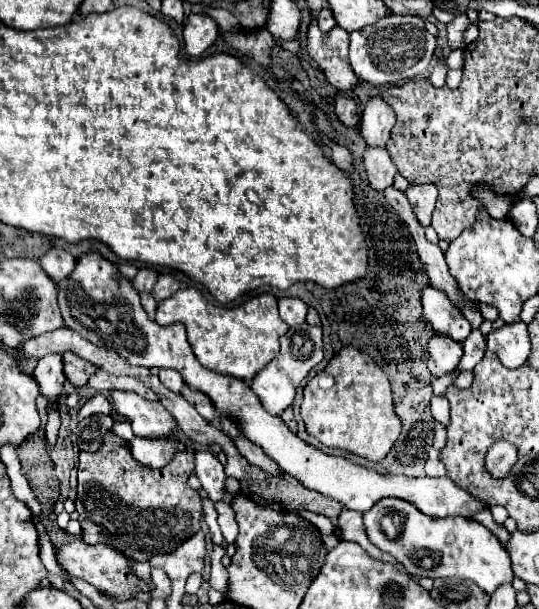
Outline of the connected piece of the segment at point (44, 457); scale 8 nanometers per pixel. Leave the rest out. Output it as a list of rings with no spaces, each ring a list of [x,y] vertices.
[[[39,428],[39,432],[31,434],[17,448],[17,456],[21,460],[21,472],[27,478],[31,490],[35,492],[35,496],[41,504],[39,520],[45,524],[47,534],[51,536],[51,542],[53,542],[55,552],[57,552],[59,546],[67,544],[73,538],[69,538],[53,522],[53,506],[59,500],[59,482],[55,478],[55,464],[51,462],[49,452],[45,448],[45,430]]]

